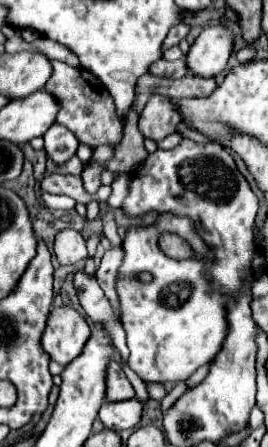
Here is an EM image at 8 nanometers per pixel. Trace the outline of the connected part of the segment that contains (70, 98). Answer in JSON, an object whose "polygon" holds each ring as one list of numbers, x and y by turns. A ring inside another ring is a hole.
{"polygon":[[51,60,51,66,53,74,43,90,51,94,59,104,55,124,63,124,75,134,79,144,91,148,97,148,97,144,117,144,123,136,123,126,121,120,115,116,115,104,107,88,103,88,103,82,85,68,73,68,59,60]]}

